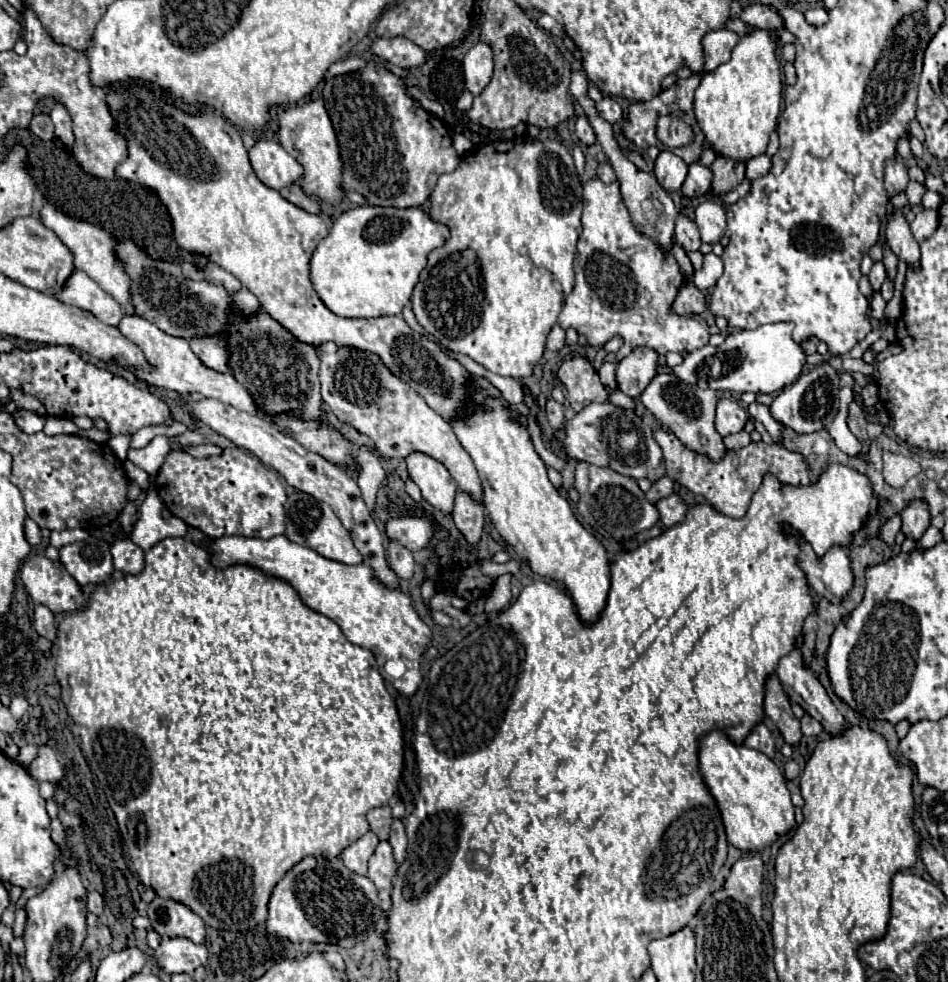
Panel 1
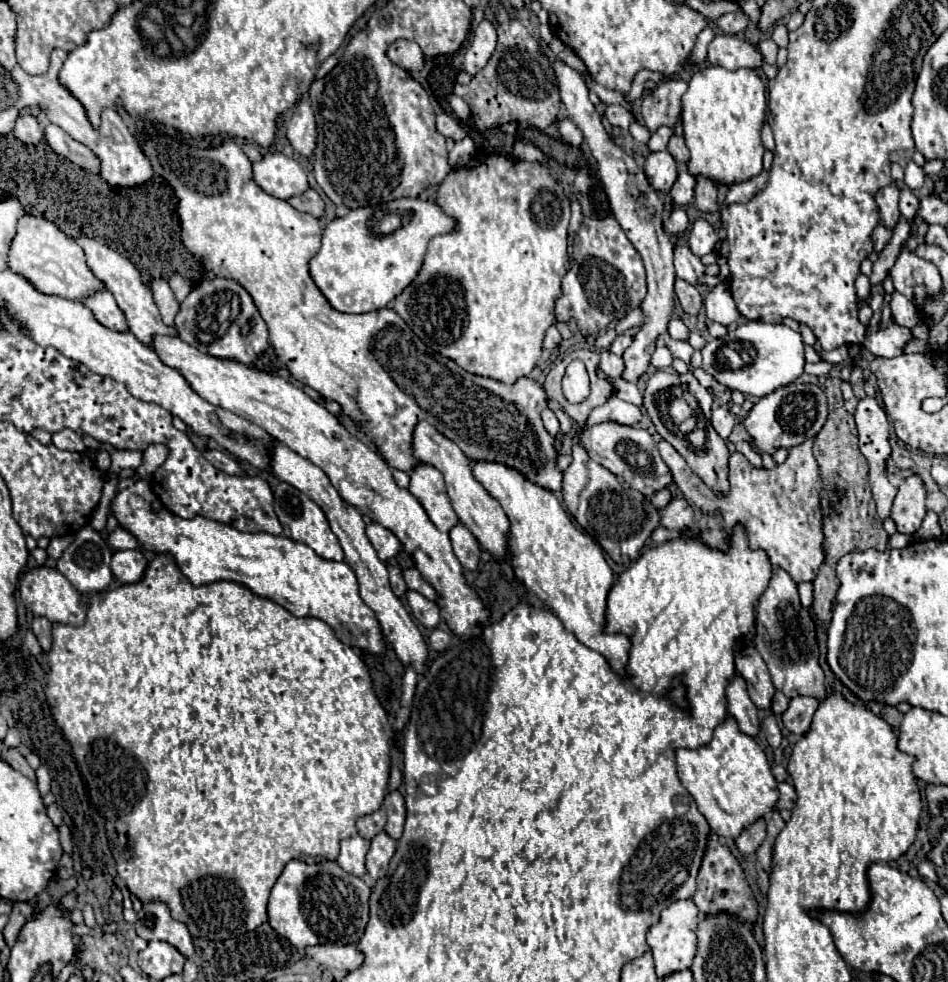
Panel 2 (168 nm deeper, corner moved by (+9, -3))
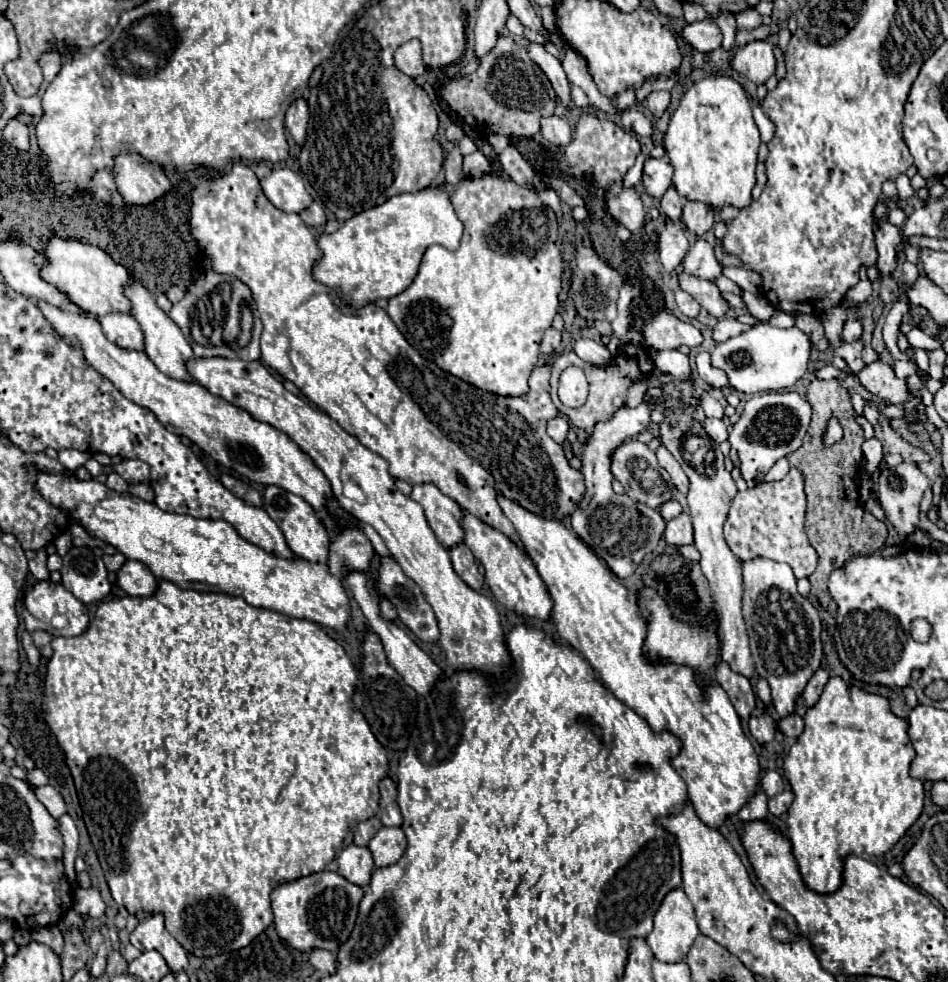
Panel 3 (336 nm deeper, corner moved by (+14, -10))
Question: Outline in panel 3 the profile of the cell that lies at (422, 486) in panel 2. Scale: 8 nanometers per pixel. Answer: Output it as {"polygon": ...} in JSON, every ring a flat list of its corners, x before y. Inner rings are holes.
{"polygon":[[432,483,414,485,414,491,410,497,422,505,428,525,432,527,436,539,446,549,452,549,464,541,464,529,460,525,464,517,464,509,452,497,444,495]]}

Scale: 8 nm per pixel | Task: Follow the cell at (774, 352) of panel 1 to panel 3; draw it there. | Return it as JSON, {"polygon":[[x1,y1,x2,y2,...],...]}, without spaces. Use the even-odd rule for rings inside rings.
{"polygon":[[764,323,764,325,754,325,750,331,720,343,712,351,712,365,728,373,730,385,736,391,756,395,760,391,792,387,806,373,810,353,812,353,812,343,808,333,800,331,798,327,780,329,770,323]]}

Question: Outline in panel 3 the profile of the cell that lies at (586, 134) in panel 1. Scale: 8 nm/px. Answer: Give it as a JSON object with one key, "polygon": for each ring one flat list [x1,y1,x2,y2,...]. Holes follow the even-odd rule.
{"polygon":[[552,115,552,117,544,117,544,121,540,121,540,125,542,125,542,137,544,137,552,147,570,143,572,131,570,131,570,127,568,127,568,123,566,123,564,119]]}

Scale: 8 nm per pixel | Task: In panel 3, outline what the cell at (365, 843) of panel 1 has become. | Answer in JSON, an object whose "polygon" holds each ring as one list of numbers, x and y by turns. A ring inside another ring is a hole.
{"polygon":[[348,845,340,851,338,857,338,873,342,877,346,877,350,883,366,887,370,883,372,871,374,871,374,861,372,861,372,853,368,847,358,847,358,845]]}

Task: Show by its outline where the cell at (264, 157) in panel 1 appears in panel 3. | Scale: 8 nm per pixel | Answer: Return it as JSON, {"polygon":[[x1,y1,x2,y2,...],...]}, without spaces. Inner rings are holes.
{"polygon":[[286,167,274,169,260,183,268,201,284,213,302,213,312,205,312,197,306,191,302,177]]}

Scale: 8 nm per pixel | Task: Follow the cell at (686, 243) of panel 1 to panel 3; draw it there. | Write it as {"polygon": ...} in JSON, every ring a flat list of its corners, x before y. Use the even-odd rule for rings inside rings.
{"polygon":[[686,273,678,275,678,283,680,283,680,289,690,293,712,317,720,319,720,317,724,317,728,313,730,305,722,297,720,289,714,283,698,279,698,277,692,277,692,275,686,275]]}

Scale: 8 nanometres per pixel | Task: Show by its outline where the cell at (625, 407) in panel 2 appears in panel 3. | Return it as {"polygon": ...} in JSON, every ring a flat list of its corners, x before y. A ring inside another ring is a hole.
{"polygon":[[654,387,654,395,652,389,646,395,646,399,636,407,622,407,610,421,606,423,598,423,594,427,594,431,590,433,590,439,584,443,584,451,582,451,582,475,584,475,584,483,586,483,586,493,582,503,578,505,576,513,570,517,574,531,578,533,578,537,592,547,592,551,606,561,606,565,622,579,622,577,630,577,636,567,646,559,646,555,650,555,656,547,658,541,664,533,666,521,662,519,662,515,646,505,646,513,640,513,638,505,628,499,626,495,616,495,612,491,612,473,610,473,610,457,614,453,614,449,626,439,626,437,636,437,640,431,646,429,646,425,650,423,650,413,652,409,662,403,662,401,670,401,670,405,678,405,684,409,692,409,700,405,700,397,670,397,666,395,660,387]]}

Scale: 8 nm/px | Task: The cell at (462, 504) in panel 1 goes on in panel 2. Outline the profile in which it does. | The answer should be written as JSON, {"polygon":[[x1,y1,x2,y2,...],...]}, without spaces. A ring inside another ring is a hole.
{"polygon":[[457,522,451,530,449,530,449,538,453,542,453,552,459,558,459,562,469,568,475,570,479,564,479,556,481,556,481,548,477,538,471,534,471,530,463,524]]}

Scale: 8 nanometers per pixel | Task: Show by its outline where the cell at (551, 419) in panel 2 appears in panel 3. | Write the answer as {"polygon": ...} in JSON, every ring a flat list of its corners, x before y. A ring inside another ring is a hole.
{"polygon":[[558,415,556,419,552,419,552,421,548,423,548,435,550,435,556,443,564,443,564,441,566,441,568,429,570,429,568,417,564,417,564,415]]}

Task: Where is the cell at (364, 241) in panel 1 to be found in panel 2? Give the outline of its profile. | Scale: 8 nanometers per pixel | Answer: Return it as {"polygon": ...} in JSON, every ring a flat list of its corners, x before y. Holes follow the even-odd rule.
{"polygon":[[399,198,381,208,355,208,325,226,321,248,311,258,311,278,327,302,339,312,367,314,381,310,415,280,429,240,453,228,453,218,443,214,437,204,419,198],[389,214,397,214,401,226,391,234,383,234,381,222]]}

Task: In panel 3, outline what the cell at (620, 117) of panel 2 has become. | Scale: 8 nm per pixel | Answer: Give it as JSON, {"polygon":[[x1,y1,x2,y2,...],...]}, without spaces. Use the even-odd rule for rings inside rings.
{"polygon":[[630,107,630,109,622,111,622,121,620,123,626,131,634,131,638,137,650,137,654,133,652,119,636,107]]}

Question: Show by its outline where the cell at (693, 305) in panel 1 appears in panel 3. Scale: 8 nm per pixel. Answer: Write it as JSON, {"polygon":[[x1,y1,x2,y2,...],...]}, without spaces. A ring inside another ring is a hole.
{"polygon":[[676,291,676,303,678,303,678,309,684,313,684,315,688,315,688,317,698,317,698,313,700,313,700,305,698,305,698,301,692,297,692,295,688,295,686,291]]}

